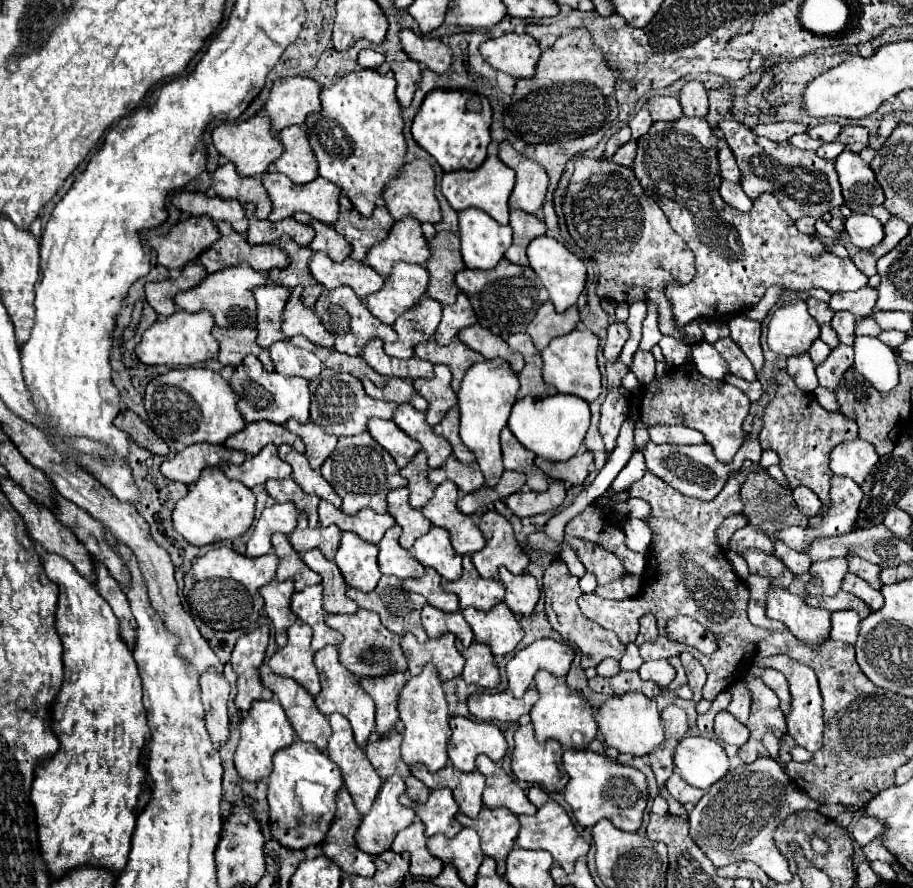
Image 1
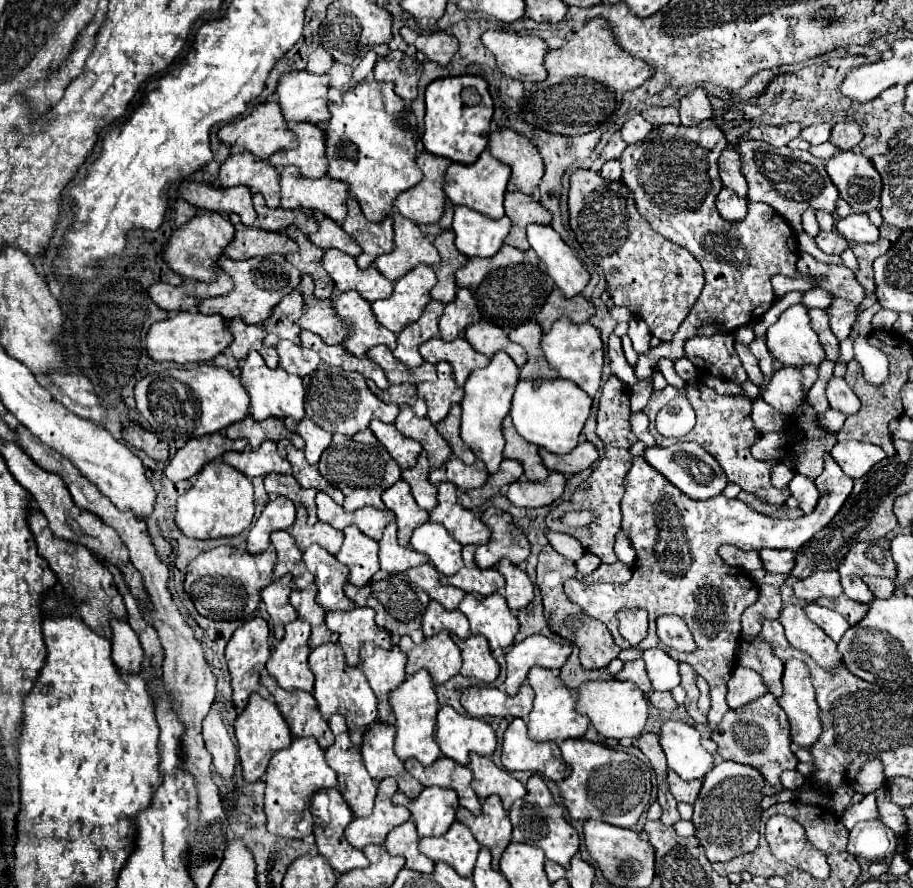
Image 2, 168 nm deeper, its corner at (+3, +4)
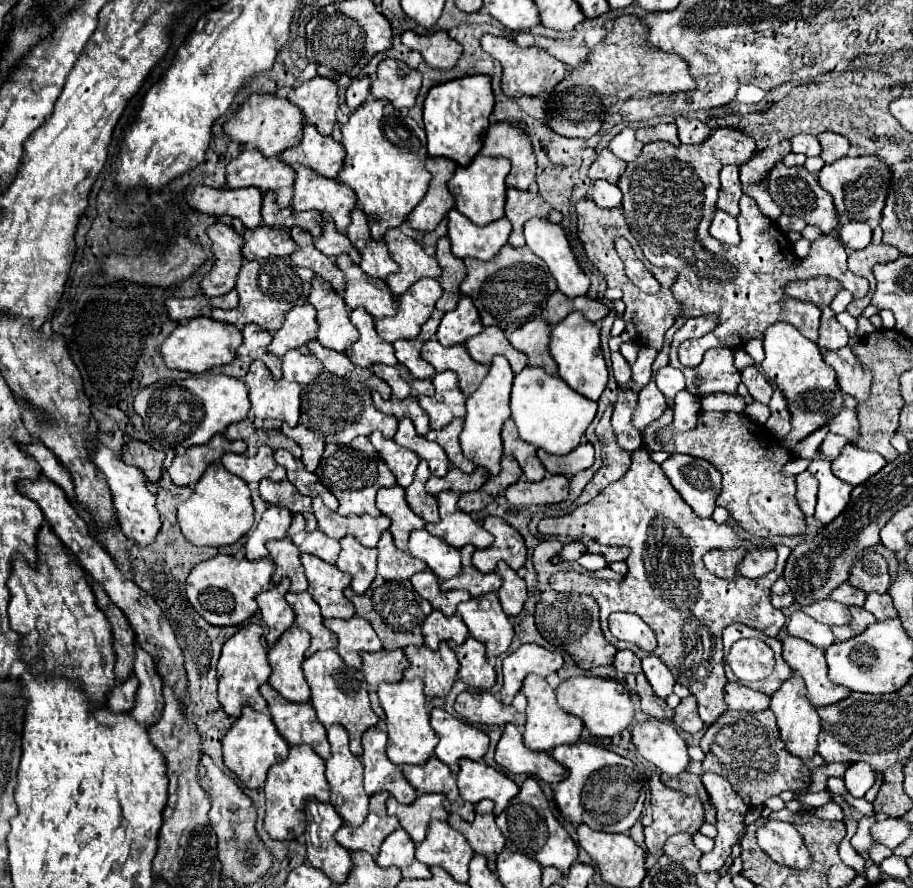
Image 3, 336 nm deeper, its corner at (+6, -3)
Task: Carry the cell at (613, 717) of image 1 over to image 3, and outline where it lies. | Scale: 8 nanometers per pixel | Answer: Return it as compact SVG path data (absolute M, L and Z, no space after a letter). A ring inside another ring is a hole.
M570 677L568 681L560 683L560 687L556 689L556 697L560 709L580 717L594 737L608 739L620 735L634 723L634 701L630 699L630 693L624 689L624 685L614 679Z

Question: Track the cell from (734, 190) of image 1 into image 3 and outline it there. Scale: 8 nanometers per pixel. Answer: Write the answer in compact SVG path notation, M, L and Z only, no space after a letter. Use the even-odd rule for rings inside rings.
M716 209L712 221L710 221L710 235L716 237L718 241L722 243L728 243L728 245L738 245L740 243L740 235L738 235L738 221L722 211L722 209Z

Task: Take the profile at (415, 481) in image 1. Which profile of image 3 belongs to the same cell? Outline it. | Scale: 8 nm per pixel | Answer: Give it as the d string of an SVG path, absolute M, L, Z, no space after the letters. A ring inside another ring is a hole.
M420 461L412 485L406 487L406 501L408 501L410 509L416 515L420 515L426 523L434 523L434 521L438 521L438 503L436 503L436 497L426 493L426 489L424 489L424 483L428 479L430 479L428 463Z

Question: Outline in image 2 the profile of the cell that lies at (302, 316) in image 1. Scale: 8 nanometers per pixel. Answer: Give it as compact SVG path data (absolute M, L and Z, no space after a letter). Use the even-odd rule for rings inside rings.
M307 274L303 276L299 290L305 298L305 312L299 318L297 326L301 326L303 330L309 330L313 334L319 334L325 344L343 344L345 336L349 334L351 324L337 314L331 300L315 298L313 278L309 278Z

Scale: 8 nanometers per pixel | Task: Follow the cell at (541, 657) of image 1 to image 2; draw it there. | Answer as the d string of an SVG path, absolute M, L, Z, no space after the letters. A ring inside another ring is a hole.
M529 636L521 644L511 646L505 656L507 658L507 680L505 680L507 694L513 696L513 692L519 690L519 686L525 682L533 666L561 668L567 662L569 654L571 654L569 644L557 644L545 636Z

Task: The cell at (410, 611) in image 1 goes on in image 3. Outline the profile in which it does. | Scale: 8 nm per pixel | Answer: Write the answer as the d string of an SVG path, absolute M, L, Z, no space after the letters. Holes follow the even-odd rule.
M376 577L372 581L372 587L364 595L356 595L350 587L344 589L346 599L354 605L356 615L370 621L374 631L378 633L384 649L402 649L408 645L422 645L422 623L430 615L432 605L422 599L410 581L386 581L382 577Z

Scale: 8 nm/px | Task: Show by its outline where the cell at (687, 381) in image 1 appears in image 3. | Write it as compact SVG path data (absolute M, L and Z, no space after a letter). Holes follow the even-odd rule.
M670 407L664 415L652 425L648 425L642 435L648 451L668 451L668 453L686 453L692 457L700 457L710 461L722 473L722 493L718 497L718 505L726 507L730 515L752 535L756 537L772 537L772 535L796 535L804 533L806 523L804 515L796 503L796 485L794 477L786 477L782 473L784 463L788 463L794 455L782 447L774 445L768 437L764 425L754 423L742 413L698 413L696 429L690 433L676 435L670 443L656 443L654 433L670 423Z

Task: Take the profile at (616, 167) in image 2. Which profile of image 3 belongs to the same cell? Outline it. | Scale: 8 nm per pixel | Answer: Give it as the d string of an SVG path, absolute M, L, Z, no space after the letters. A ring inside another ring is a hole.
M598 179L594 187L596 191L592 193L592 199L600 207L618 207L622 203L622 191L618 189L618 185L608 183L606 179Z

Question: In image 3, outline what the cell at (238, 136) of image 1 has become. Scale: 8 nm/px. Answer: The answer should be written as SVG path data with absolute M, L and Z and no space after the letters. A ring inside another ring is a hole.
M252 95L248 101L242 103L238 113L224 123L224 133L242 147L256 147L264 157L276 157L300 143L302 125L302 111L290 101L272 95Z

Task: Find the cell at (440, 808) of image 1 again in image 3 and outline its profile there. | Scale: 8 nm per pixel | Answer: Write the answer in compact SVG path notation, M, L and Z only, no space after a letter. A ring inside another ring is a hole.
M424 793L424 795L418 795L414 803L400 805L394 797L390 797L388 799L388 813L396 815L400 819L400 825L412 837L412 841L416 845L420 845L428 833L430 821L434 821L434 819L446 821L448 819L444 799L446 797L440 793Z

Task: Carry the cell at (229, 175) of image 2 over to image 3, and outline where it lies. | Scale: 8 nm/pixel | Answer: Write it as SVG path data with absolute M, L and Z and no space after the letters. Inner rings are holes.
M244 149L226 167L226 185L230 189L258 187L262 191L274 191L278 207L290 207L294 171L278 157L266 159L256 149Z

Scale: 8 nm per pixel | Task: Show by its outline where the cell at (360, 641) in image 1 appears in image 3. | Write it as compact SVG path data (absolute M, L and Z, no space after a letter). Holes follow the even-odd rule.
M352 617L348 621L342 619L324 619L324 625L336 633L338 637L338 655L346 665L360 665L362 651L380 651L382 643L372 629L372 625L362 617Z

